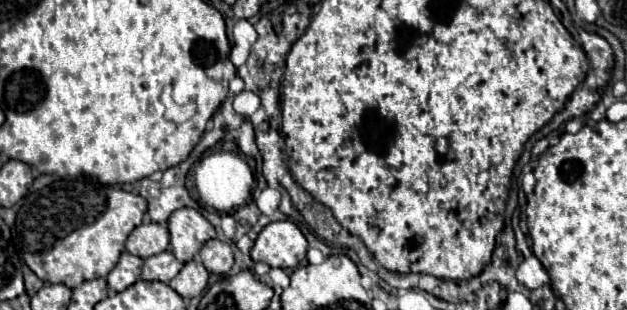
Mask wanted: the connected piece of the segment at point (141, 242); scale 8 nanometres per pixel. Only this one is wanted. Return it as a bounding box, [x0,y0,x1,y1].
[125,223,169,259]

